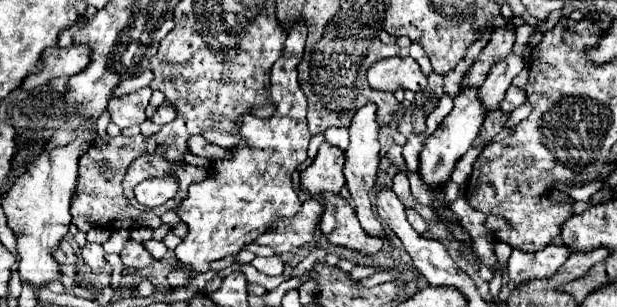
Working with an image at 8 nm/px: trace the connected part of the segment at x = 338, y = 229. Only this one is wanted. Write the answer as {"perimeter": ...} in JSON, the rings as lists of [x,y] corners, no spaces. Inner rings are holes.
{"perimeter":[[[340,196],[328,198],[326,214],[320,220],[320,232],[328,238],[330,244],[344,246],[366,256],[374,256],[382,250],[382,240],[374,240],[362,232],[352,206]]]}

